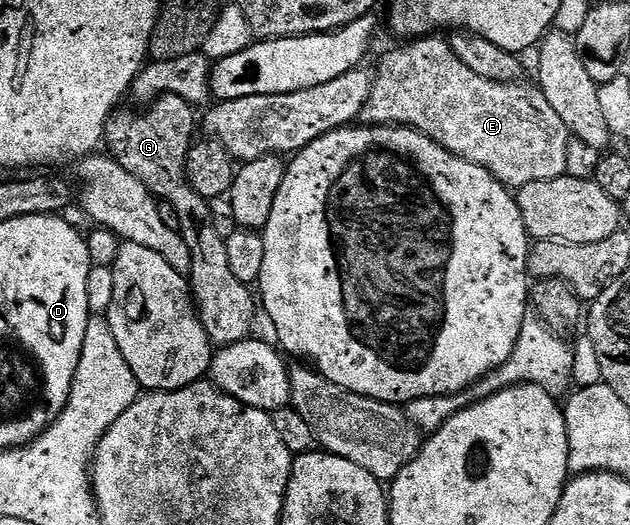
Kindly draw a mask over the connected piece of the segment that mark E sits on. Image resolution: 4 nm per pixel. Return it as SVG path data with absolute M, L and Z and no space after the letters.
M441 35L419 37L402 45L405 45L402 49L391 50L375 69L371 95L363 114L368 124L417 129L434 137L447 151L491 171L495 179L513 191L522 189L525 184L553 180L566 174L571 134L567 123L559 119L559 111L547 103L547 95L543 95L540 87L533 83L492 81L475 75L475 71L451 51L448 40Z

